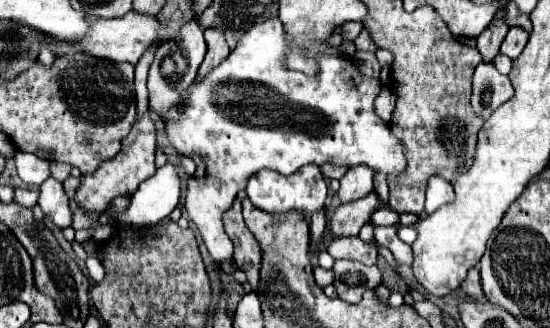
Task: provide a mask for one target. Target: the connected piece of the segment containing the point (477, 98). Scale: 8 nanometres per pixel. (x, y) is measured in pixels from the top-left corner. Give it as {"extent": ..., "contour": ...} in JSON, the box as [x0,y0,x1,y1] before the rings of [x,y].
{"extent":[472,63,514,119],"contour":[[[480,63],[476,67],[472,87],[472,107],[482,119],[490,119],[490,115],[514,95],[510,79],[492,63]]]}

